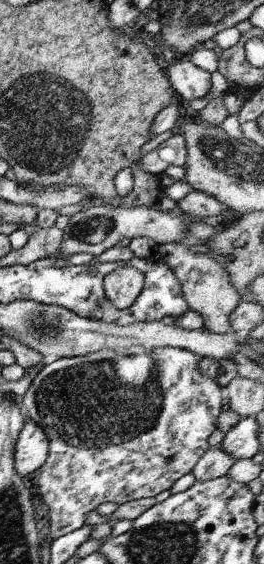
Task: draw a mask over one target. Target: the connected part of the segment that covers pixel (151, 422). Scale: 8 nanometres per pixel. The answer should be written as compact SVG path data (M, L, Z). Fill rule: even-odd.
M128 346L127 348L108 349L102 348L97 352L87 353L83 356L70 356L58 358L41 367L38 374L32 379L23 396L19 397L21 405L25 405L28 411L28 420L37 423L42 431L45 431L49 441L46 461L39 467L40 477L36 486L42 496L42 503L46 505L49 519L49 535L53 539L62 537L75 529L81 528L89 511L92 511L99 503L111 501L116 505L122 505L126 501L134 501L140 497L154 497L160 491L170 489L176 479L190 473L197 461L205 455L208 446L208 436L214 431L216 417L222 409L220 390L216 382L210 377L202 375L197 370L197 361L203 356L188 351L186 348L172 346Z

